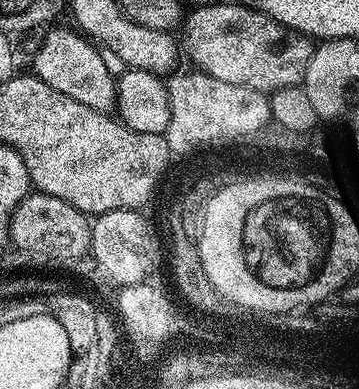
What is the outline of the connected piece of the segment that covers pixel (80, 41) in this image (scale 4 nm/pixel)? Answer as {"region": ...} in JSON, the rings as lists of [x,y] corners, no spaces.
{"region":[[[54,31],[45,39],[34,59],[33,72],[75,102],[83,103],[99,113],[109,114],[116,105],[115,74],[112,75],[102,57],[103,52],[91,40],[79,32],[70,31]]]}

